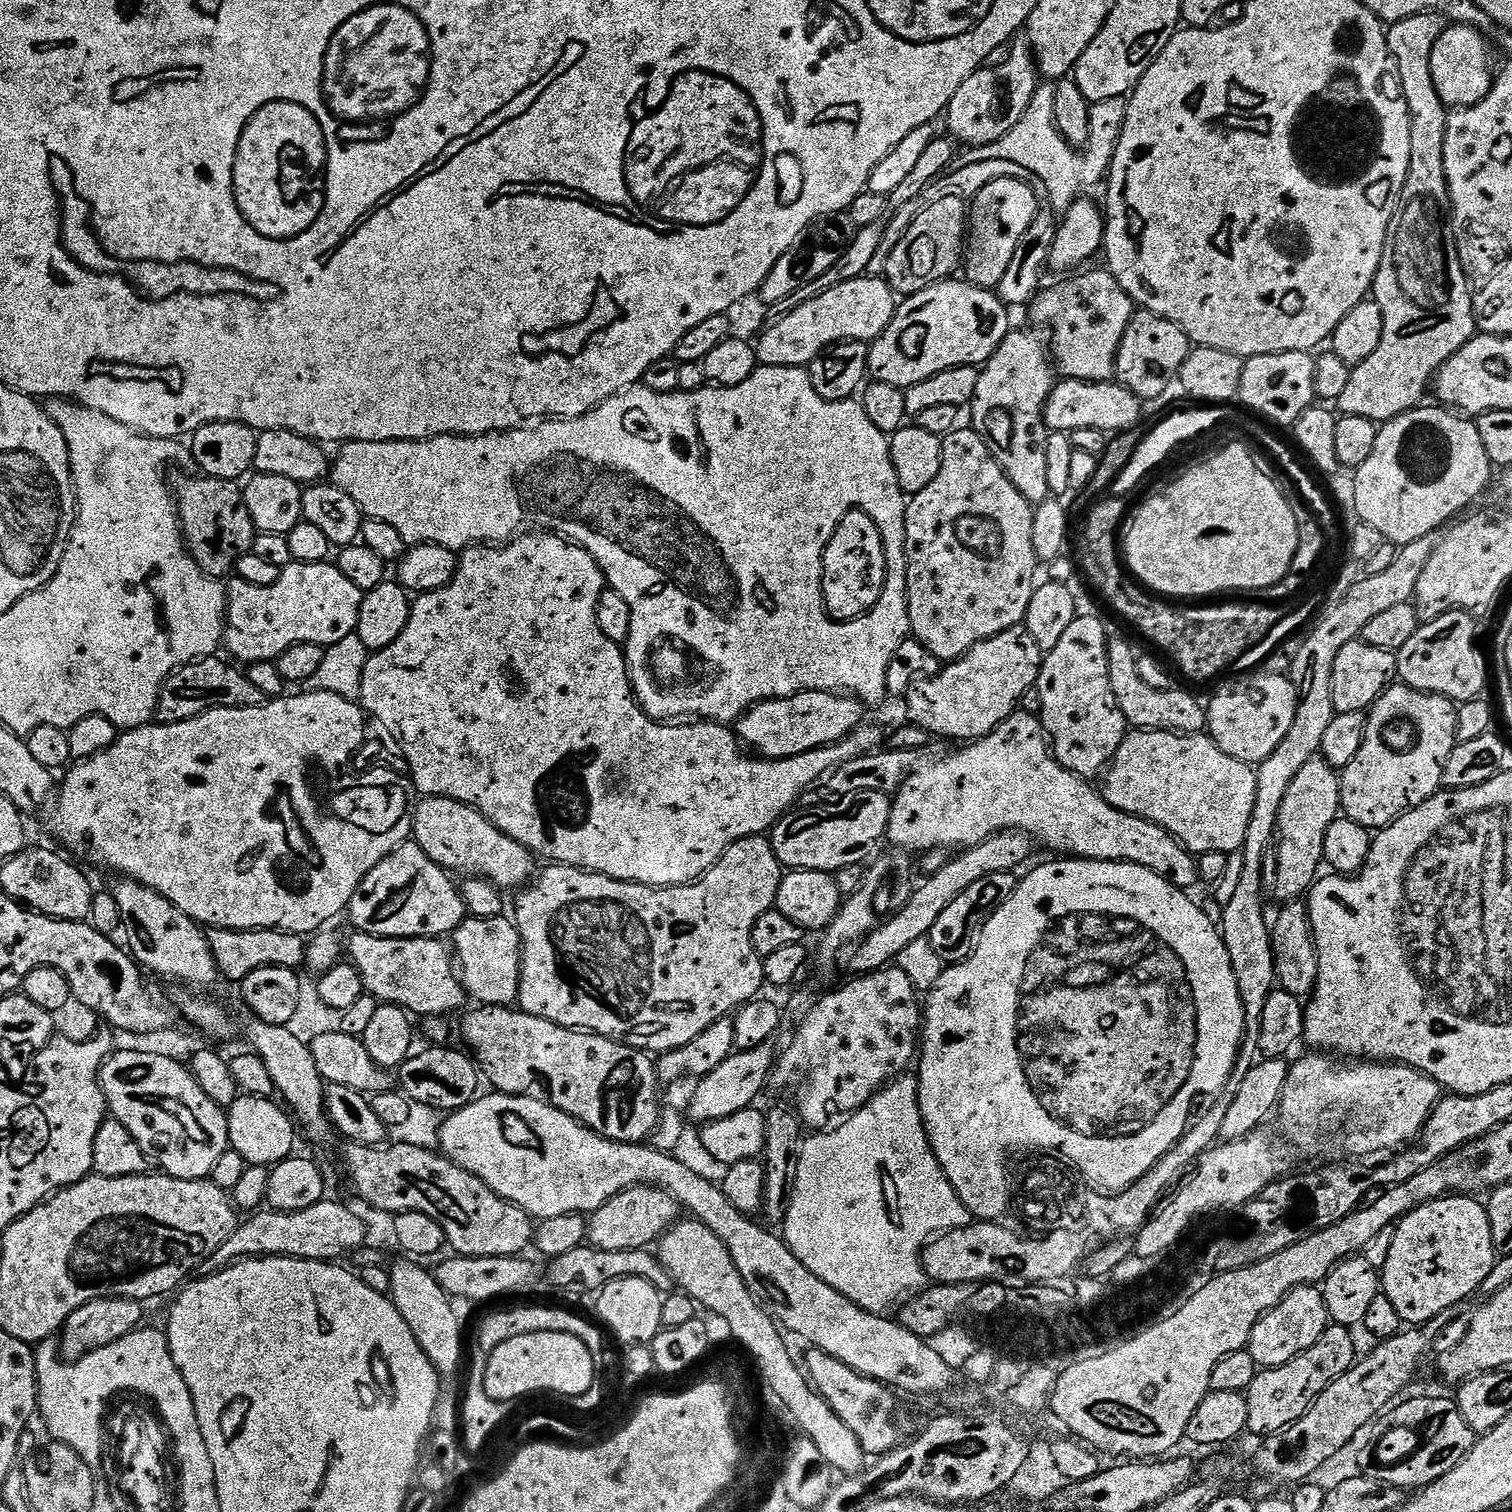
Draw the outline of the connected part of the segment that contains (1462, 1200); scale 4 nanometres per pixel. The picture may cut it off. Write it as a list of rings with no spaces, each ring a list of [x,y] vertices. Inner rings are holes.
[[[1468,1194],[1442,1196],[1428,1204],[1419,1204],[1396,1224],[1394,1242],[1382,1269],[1382,1294],[1390,1298],[1405,1325],[1431,1324],[1437,1319],[1435,1316],[1442,1315],[1447,1308],[1462,1303],[1467,1296],[1477,1295],[1497,1259],[1494,1242],[1490,1238],[1487,1207]]]

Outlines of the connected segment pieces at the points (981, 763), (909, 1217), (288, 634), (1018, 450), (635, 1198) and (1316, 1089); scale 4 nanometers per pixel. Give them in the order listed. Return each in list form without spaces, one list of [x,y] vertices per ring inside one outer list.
[[[1017,710],[1012,715],[1000,723],[999,726],[989,736],[983,736],[980,740],[973,740],[961,752],[956,752],[953,756],[946,756],[942,760],[936,761],[934,764],[928,764],[917,767],[912,775],[905,780],[904,785],[897,790],[892,800],[892,809],[890,810],[890,822],[888,823],[888,831],[886,840],[893,849],[903,850],[909,854],[920,852],[919,854],[927,854],[933,850],[947,850],[946,848],[956,848],[952,850],[967,850],[973,848],[976,844],[981,844],[983,840],[988,840],[995,836],[997,832],[1006,832],[1015,830],[1018,832],[1027,832],[1029,836],[1040,840],[1046,847],[1052,851],[1052,854],[1063,854],[1068,858],[1079,858],[1082,860],[1109,860],[1110,862],[1118,862],[1119,864],[1137,864],[1143,868],[1149,868],[1154,874],[1158,874],[1162,878],[1166,878],[1175,888],[1192,890],[1195,884],[1200,880],[1200,869],[1198,860],[1193,853],[1189,852],[1183,844],[1179,844],[1175,838],[1171,836],[1164,828],[1159,828],[1154,822],[1144,820],[1140,816],[1131,816],[1129,812],[1120,812],[1114,806],[1110,806],[1110,802],[1106,802],[1103,795],[1099,791],[1096,792],[1091,788],[1089,781],[1082,776],[1075,776],[1070,770],[1066,770],[1053,756],[1050,747],[1050,741],[1044,725],[1041,724],[1039,715],[1032,715],[1023,710]]]
[[[905,1074],[897,1076],[895,1080],[885,1084],[872,1097],[869,1104],[862,1106],[857,1112],[853,1112],[851,1116],[843,1122],[837,1123],[831,1130],[817,1131],[809,1140],[807,1137],[801,1143],[796,1185],[792,1201],[788,1203],[788,1215],[785,1216],[782,1225],[782,1239],[788,1249],[796,1255],[798,1262],[802,1262],[802,1266],[806,1266],[806,1270],[810,1270],[815,1276],[822,1278],[822,1282],[826,1282],[834,1290],[841,1292],[847,1300],[852,1300],[860,1308],[864,1308],[868,1312],[884,1314],[889,1311],[887,1308],[894,1307],[893,1309],[895,1309],[909,1294],[915,1294],[925,1287],[926,1277],[922,1253],[929,1241],[945,1232],[953,1232],[955,1228],[966,1228],[973,1223],[973,1220],[972,1211],[964,1205],[962,1198],[958,1198],[954,1186],[950,1186],[950,1178],[946,1178],[928,1141],[928,1135],[924,1129],[924,1119],[920,1113],[917,1077]]]
[[[332,562],[288,564],[274,586],[250,586],[250,582],[232,578],[227,581],[226,591],[228,610],[222,644],[228,647],[227,655],[244,666],[263,660],[274,662],[290,646],[302,642],[325,646],[341,642],[355,633],[364,601],[364,593]]]
[[[1009,331],[1008,336],[998,346],[998,350],[988,363],[983,365],[978,380],[978,390],[974,394],[970,411],[971,427],[983,438],[1002,470],[1014,482],[1014,486],[1031,504],[1038,505],[1049,499],[1050,481],[1046,476],[1046,458],[1048,446],[1048,426],[1044,421],[1044,407],[1054,387],[1054,360],[1050,355],[1050,344],[1036,332]]]
[[[639,1184],[637,1188],[622,1190],[614,1198],[610,1198],[610,1202],[606,1202],[597,1212],[587,1217],[587,1243],[602,1250],[647,1249],[655,1245],[677,1223],[681,1212],[680,1205],[674,1198],[670,1198],[670,1194],[666,1194],[661,1188],[652,1188],[649,1184]]]
[[[1308,1054],[1312,1056],[1304,1056],[1300,1061],[1293,1063],[1289,1070],[1288,1077],[1286,1078],[1284,1092],[1280,1096],[1278,1105],[1278,1116],[1280,1114],[1280,1120],[1284,1123],[1284,1128],[1288,1131],[1287,1139],[1298,1144],[1300,1147],[1316,1148],[1320,1144],[1320,1139],[1327,1134],[1332,1128],[1332,1123],[1340,1123],[1342,1130],[1340,1134],[1340,1148],[1345,1152],[1345,1157],[1348,1158],[1372,1158],[1377,1154],[1395,1154],[1411,1145],[1415,1141],[1416,1137],[1419,1136],[1420,1132],[1424,1128],[1424,1124],[1427,1123],[1432,1112],[1436,1108],[1438,1101],[1442,1099],[1442,1089],[1440,1083],[1436,1080],[1430,1079],[1425,1072],[1420,1072],[1416,1068],[1410,1068],[1407,1064],[1394,1064],[1391,1062],[1360,1062],[1357,1063],[1357,1068],[1343,1068],[1339,1059],[1333,1058],[1328,1054]]]

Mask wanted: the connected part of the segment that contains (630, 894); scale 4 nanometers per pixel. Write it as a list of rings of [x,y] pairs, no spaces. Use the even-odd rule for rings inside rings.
[[[767,835],[747,836],[734,842],[722,854],[720,861],[699,880],[680,884],[677,888],[652,888],[649,884],[634,884],[631,880],[615,880],[597,872],[585,872],[582,868],[571,868],[569,864],[549,863],[548,868],[539,869],[538,875],[527,886],[519,889],[516,900],[516,929],[520,932],[520,999],[519,1011],[531,1016],[541,1016],[563,1028],[575,1028],[605,1036],[618,1044],[638,1048],[649,1054],[673,1052],[698,1038],[702,1030],[714,1026],[714,1022],[731,1017],[743,1004],[757,999],[760,988],[765,987],[764,961],[754,950],[752,931],[754,922],[762,914],[773,911],[778,898],[778,886],[785,869],[774,854],[774,846]]]

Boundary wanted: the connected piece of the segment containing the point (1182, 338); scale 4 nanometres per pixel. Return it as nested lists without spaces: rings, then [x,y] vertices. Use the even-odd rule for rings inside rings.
[[[1137,311],[1118,350],[1115,379],[1141,401],[1156,400],[1171,384],[1177,383],[1189,351],[1188,336],[1177,324],[1153,312]]]

